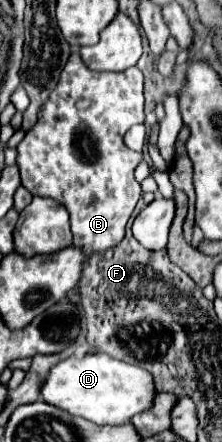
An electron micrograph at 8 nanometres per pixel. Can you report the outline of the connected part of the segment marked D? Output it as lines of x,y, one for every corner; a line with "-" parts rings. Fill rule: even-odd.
103,353
85,355
83,359
67,357
59,361
49,369
39,391
45,403
99,425
127,423
133,415
149,409
155,397
153,377
149,375
149,371
129,363
121,363
119,359

